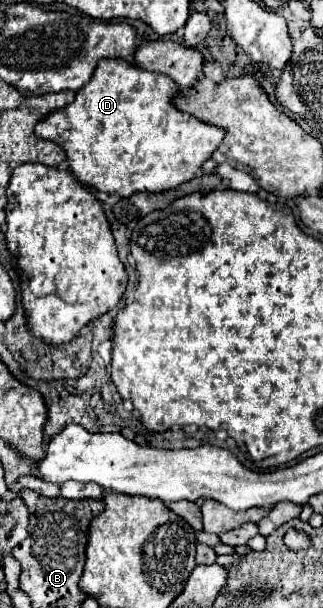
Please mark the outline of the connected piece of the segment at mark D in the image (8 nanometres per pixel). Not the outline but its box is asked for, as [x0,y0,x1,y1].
[35,60,223,196]

